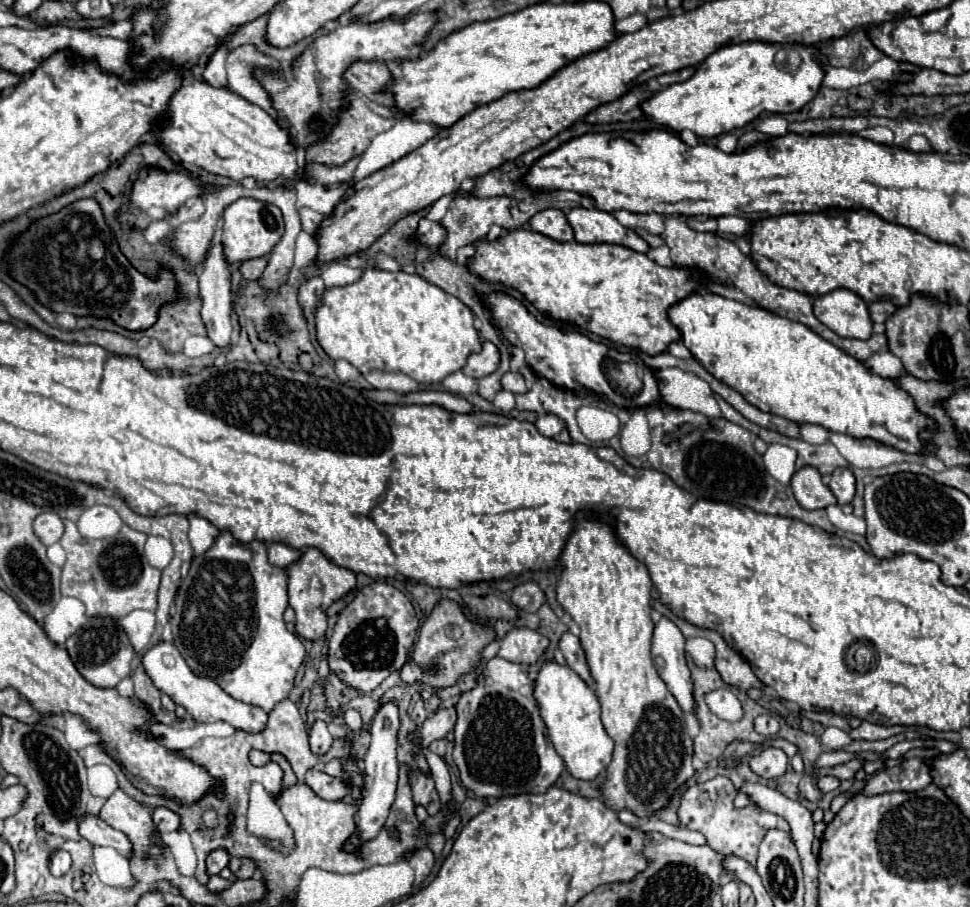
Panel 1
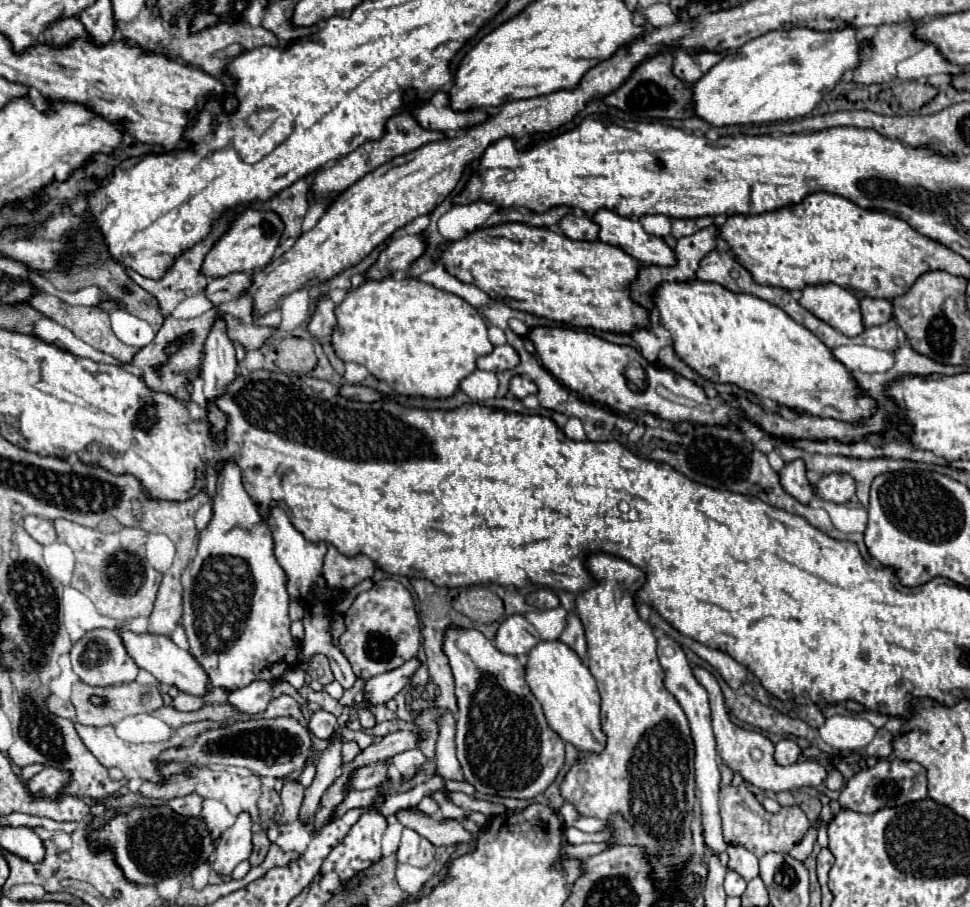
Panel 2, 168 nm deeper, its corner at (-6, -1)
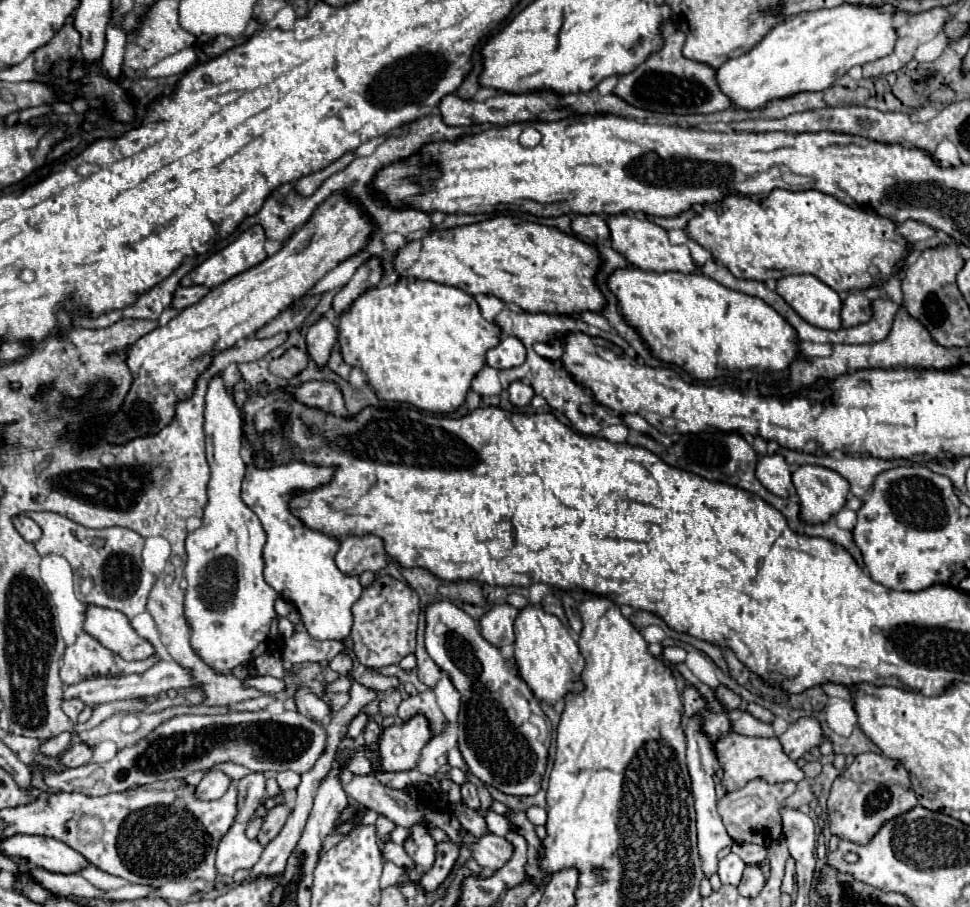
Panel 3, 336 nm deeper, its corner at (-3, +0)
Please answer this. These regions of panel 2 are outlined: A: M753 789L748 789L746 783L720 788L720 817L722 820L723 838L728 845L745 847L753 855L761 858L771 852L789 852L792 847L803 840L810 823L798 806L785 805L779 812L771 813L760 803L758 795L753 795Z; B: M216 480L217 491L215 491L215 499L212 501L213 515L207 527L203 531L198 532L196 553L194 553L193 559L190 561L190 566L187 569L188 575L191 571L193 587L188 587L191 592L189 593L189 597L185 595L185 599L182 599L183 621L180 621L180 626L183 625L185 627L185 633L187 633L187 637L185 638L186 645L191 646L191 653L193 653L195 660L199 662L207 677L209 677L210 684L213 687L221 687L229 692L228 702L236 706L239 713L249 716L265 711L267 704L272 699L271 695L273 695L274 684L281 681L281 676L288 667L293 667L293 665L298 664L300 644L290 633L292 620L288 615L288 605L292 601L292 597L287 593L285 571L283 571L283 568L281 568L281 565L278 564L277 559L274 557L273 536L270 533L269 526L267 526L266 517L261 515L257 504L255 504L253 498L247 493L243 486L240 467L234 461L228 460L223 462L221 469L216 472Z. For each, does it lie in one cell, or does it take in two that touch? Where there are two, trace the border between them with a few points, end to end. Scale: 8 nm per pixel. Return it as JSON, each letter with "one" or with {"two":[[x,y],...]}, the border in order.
{"A":"one","B":{"two":[[273,684],[269,680],[256,679],[229,692]]}}

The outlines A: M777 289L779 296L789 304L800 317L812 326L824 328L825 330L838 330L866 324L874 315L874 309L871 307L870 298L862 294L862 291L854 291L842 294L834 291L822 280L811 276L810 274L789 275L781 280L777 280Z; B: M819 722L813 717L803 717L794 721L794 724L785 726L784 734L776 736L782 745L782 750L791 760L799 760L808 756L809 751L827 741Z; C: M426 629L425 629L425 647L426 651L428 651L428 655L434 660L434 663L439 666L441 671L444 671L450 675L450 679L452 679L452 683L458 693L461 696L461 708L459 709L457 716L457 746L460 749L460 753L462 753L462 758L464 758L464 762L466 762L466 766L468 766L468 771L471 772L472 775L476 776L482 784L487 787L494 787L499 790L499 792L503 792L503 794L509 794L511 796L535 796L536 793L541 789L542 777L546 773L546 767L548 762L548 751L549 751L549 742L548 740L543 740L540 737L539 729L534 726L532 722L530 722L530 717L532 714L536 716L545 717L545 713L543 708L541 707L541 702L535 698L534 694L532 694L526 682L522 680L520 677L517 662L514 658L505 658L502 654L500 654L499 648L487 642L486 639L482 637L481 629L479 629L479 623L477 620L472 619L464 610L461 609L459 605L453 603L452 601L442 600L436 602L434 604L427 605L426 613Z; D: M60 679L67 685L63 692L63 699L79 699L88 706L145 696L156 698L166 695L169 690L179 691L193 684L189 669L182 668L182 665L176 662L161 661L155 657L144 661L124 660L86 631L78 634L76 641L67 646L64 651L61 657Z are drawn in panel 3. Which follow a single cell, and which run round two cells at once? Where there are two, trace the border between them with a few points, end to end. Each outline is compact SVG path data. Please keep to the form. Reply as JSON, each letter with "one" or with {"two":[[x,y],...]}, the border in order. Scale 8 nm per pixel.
{"A":{"two":[[844,296],[840,312],[841,324],[843,326]]},"B":"one","C":"one","D":{"two":[[158,660],[141,672],[115,676],[100,675],[67,685]]}}

